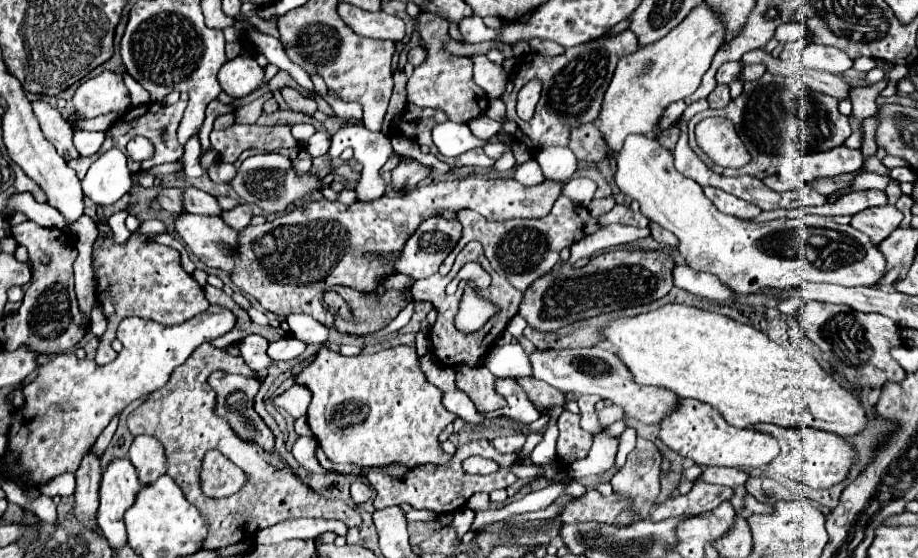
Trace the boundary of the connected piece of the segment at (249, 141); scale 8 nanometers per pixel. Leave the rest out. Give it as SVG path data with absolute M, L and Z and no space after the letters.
M233 125L227 131L211 131L211 147L219 151L221 161L235 163L241 151L257 147L263 151L275 151L279 147L295 147L297 141L289 133L287 125Z

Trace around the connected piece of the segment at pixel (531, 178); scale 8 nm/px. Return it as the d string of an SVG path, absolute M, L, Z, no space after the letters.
M531 159L527 163L513 167L513 179L523 185L537 185L543 181L543 173L539 169L539 163L535 159Z

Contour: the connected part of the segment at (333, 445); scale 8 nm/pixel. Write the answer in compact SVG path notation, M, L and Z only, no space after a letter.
M401 345L373 355L361 353L357 357L345 357L327 347L321 347L315 361L297 375L297 383L305 383L313 393L313 401L307 409L307 423L331 463L379 467L399 461L411 469L423 463L443 465L451 461L451 455L441 449L437 437L447 427L447 423L455 421L457 415L443 407L443 391L425 379L413 347Z

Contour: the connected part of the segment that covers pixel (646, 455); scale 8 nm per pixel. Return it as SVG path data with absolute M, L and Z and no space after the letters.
M637 439L637 447L629 453L627 463L619 469L619 473L611 479L613 485L613 493L621 495L625 501L629 501L629 509L621 511L619 517L615 519L613 525L623 525L627 527L627 523L639 521L639 519L647 519L651 513L651 507L655 505L657 497L659 497L659 471L661 471L661 455L657 451L657 447L647 441L647 439Z

